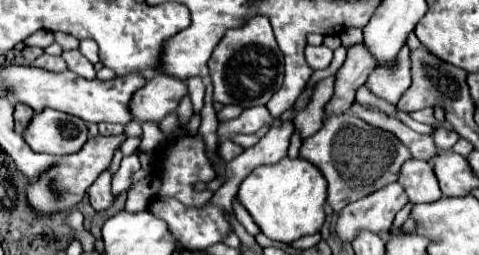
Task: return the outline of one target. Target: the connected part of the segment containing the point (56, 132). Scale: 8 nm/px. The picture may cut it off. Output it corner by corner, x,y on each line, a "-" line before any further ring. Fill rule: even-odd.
43,109
41,113
35,113
33,121
29,121
23,139
37,153
61,157
77,153
85,145
87,125
79,117
55,109

